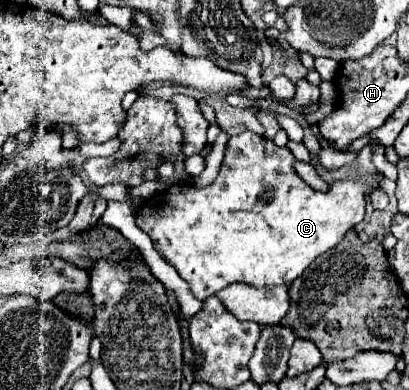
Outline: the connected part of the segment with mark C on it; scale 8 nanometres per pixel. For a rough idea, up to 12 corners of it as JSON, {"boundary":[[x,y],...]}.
{"boundary":[[245,130],[217,178],[143,204],[195,298],[291,284],[381,174],[313,190]]}

